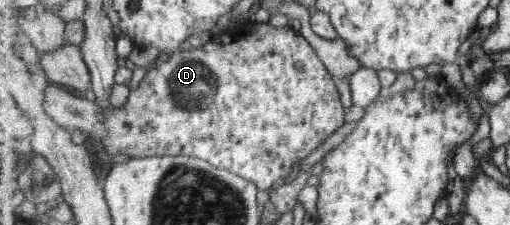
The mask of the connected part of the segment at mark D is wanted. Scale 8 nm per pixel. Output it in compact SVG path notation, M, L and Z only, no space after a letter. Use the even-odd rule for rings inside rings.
M240 23L234 25L220 36L220 41L207 42L198 48L185 47L171 54L170 59L162 63L157 69L151 70L143 78L138 88L131 92L126 105L120 108L110 106L107 111L103 110L96 101L88 101L86 98L74 97L68 88L51 84L47 87L46 99L44 100L44 109L54 120L60 119L58 123L62 127L72 127L72 123L78 127L86 136L100 141L106 145L106 151L113 157L116 154L128 155L132 158L145 157L164 157L164 156L194 156L209 161L212 165L220 169L226 168L240 177L252 180L260 190L271 190L277 184L284 182L291 173L298 167L302 159L306 159L314 149L318 149L336 129L344 125L344 108L340 101L340 93L332 81L332 75L326 69L326 64L318 55L317 49L300 33L294 31L291 26L274 27L267 23Z

